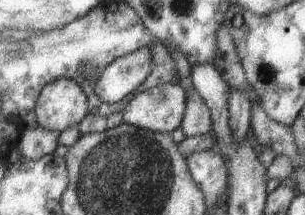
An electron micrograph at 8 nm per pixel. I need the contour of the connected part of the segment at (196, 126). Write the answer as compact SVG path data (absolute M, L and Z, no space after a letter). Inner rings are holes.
M178 78L177 82L188 94L185 97L185 108L180 125L183 135L199 136L210 132L212 120L204 100L198 95L189 79Z

